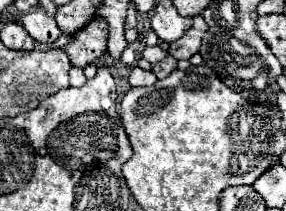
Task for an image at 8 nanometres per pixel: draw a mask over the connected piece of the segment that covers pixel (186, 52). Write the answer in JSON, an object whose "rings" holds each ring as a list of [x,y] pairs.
{"rings":[[[194,16],[192,28],[188,28],[182,38],[168,44],[170,56],[176,58],[176,60],[190,60],[200,50],[200,42],[202,42],[202,36],[204,36],[206,30],[208,30],[208,26],[206,26],[204,18]]]}

